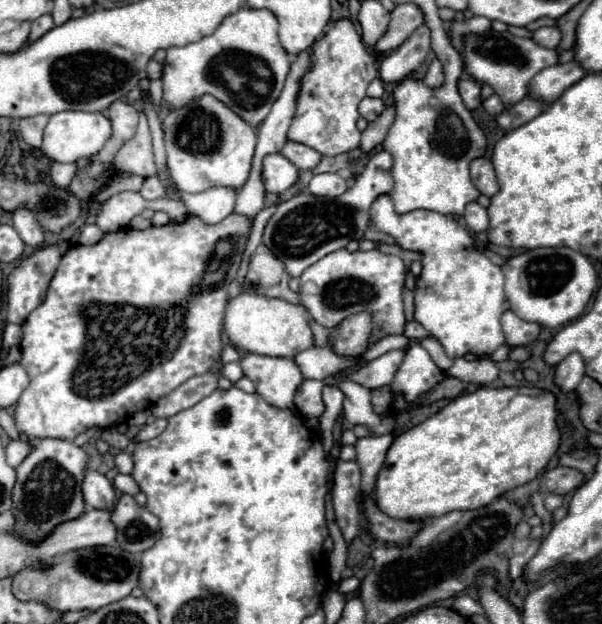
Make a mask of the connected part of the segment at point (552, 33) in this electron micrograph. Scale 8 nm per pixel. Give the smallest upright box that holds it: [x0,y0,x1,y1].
[531,28,561,50]

